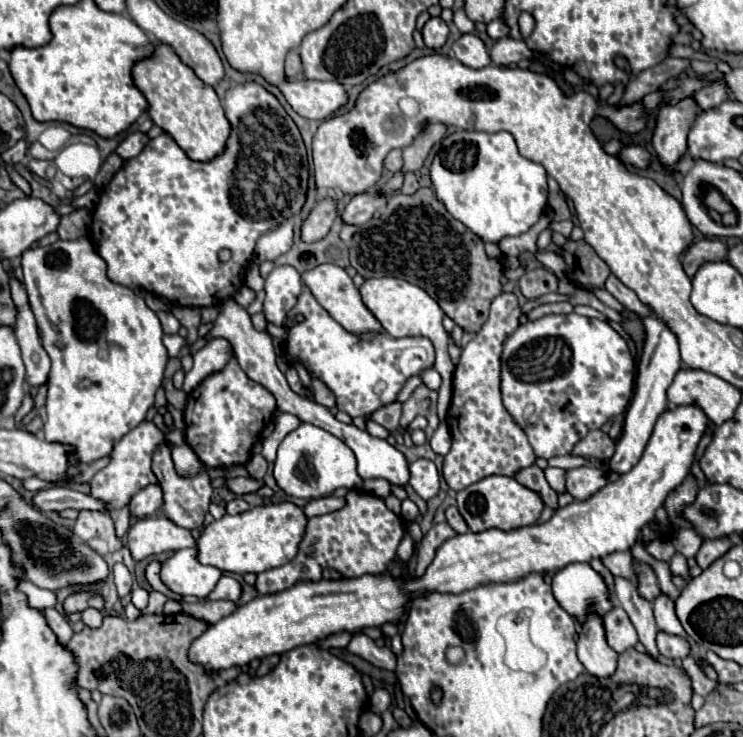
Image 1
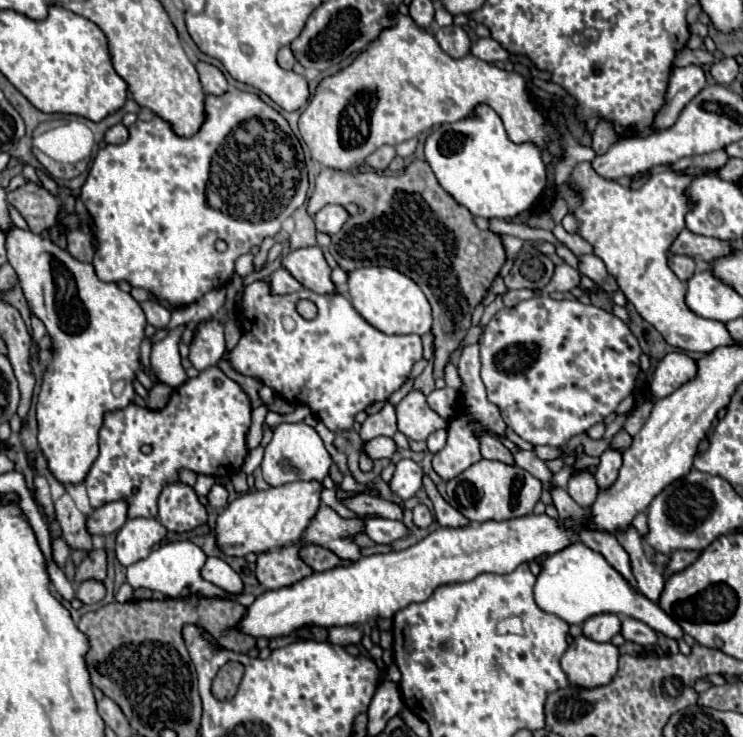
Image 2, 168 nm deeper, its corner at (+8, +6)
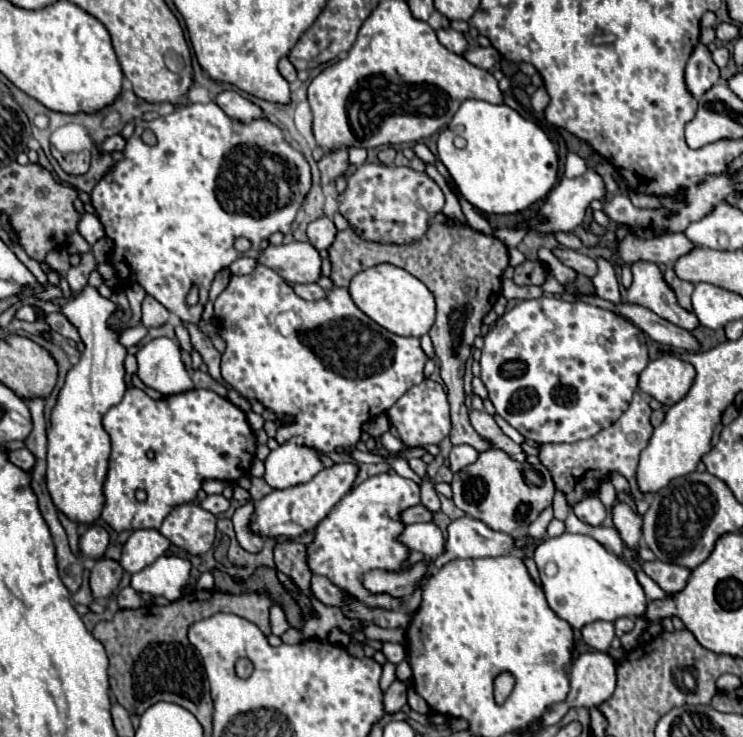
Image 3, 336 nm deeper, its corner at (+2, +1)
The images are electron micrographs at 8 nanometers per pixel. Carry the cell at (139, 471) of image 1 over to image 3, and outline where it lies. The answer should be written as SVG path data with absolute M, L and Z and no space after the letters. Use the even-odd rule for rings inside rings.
M132 387L126 391L126 395L122 397L122 401L118 405L114 405L102 419L102 425L106 429L106 433L110 435L110 441L112 441L112 453L110 453L110 461L108 461L108 475L106 475L106 483L104 483L104 507L102 507L102 513L100 517L110 525L114 527L116 531L134 531L134 529L160 529L164 517L170 513L172 507L180 505L180 503L192 503L200 491L200 483L206 481L206 479L218 479L218 481L228 481L228 483L234 483L238 481L240 477L248 475L250 469L252 469L252 461L256 457L256 437L254 437L254 431L252 427L248 425L248 419L246 419L246 413L236 407L232 401L228 401L226 397L218 395L216 391L212 389L190 389L186 393L178 393L178 395L168 395L168 397L162 397L158 401L150 399L144 391ZM148 451L154 453L154 457L150 459L148 457ZM138 489L144 489L148 493L146 501L140 503L140 501L134 501L134 491Z

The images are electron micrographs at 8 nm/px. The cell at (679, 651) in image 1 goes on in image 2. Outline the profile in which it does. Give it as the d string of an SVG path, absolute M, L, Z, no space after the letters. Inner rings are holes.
M622 616L620 622L622 622L620 634L622 634L628 642L640 644L640 646L644 646L644 648L656 644L656 632L654 632L650 626L644 626L644 622L636 622L636 618L628 618L628 616Z

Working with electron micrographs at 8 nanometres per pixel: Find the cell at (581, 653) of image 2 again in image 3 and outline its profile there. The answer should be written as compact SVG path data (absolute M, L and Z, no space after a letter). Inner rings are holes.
M586 651L570 669L570 695L566 707L594 707L616 689L616 659L602 651ZM582 691L582 693L580 693Z

